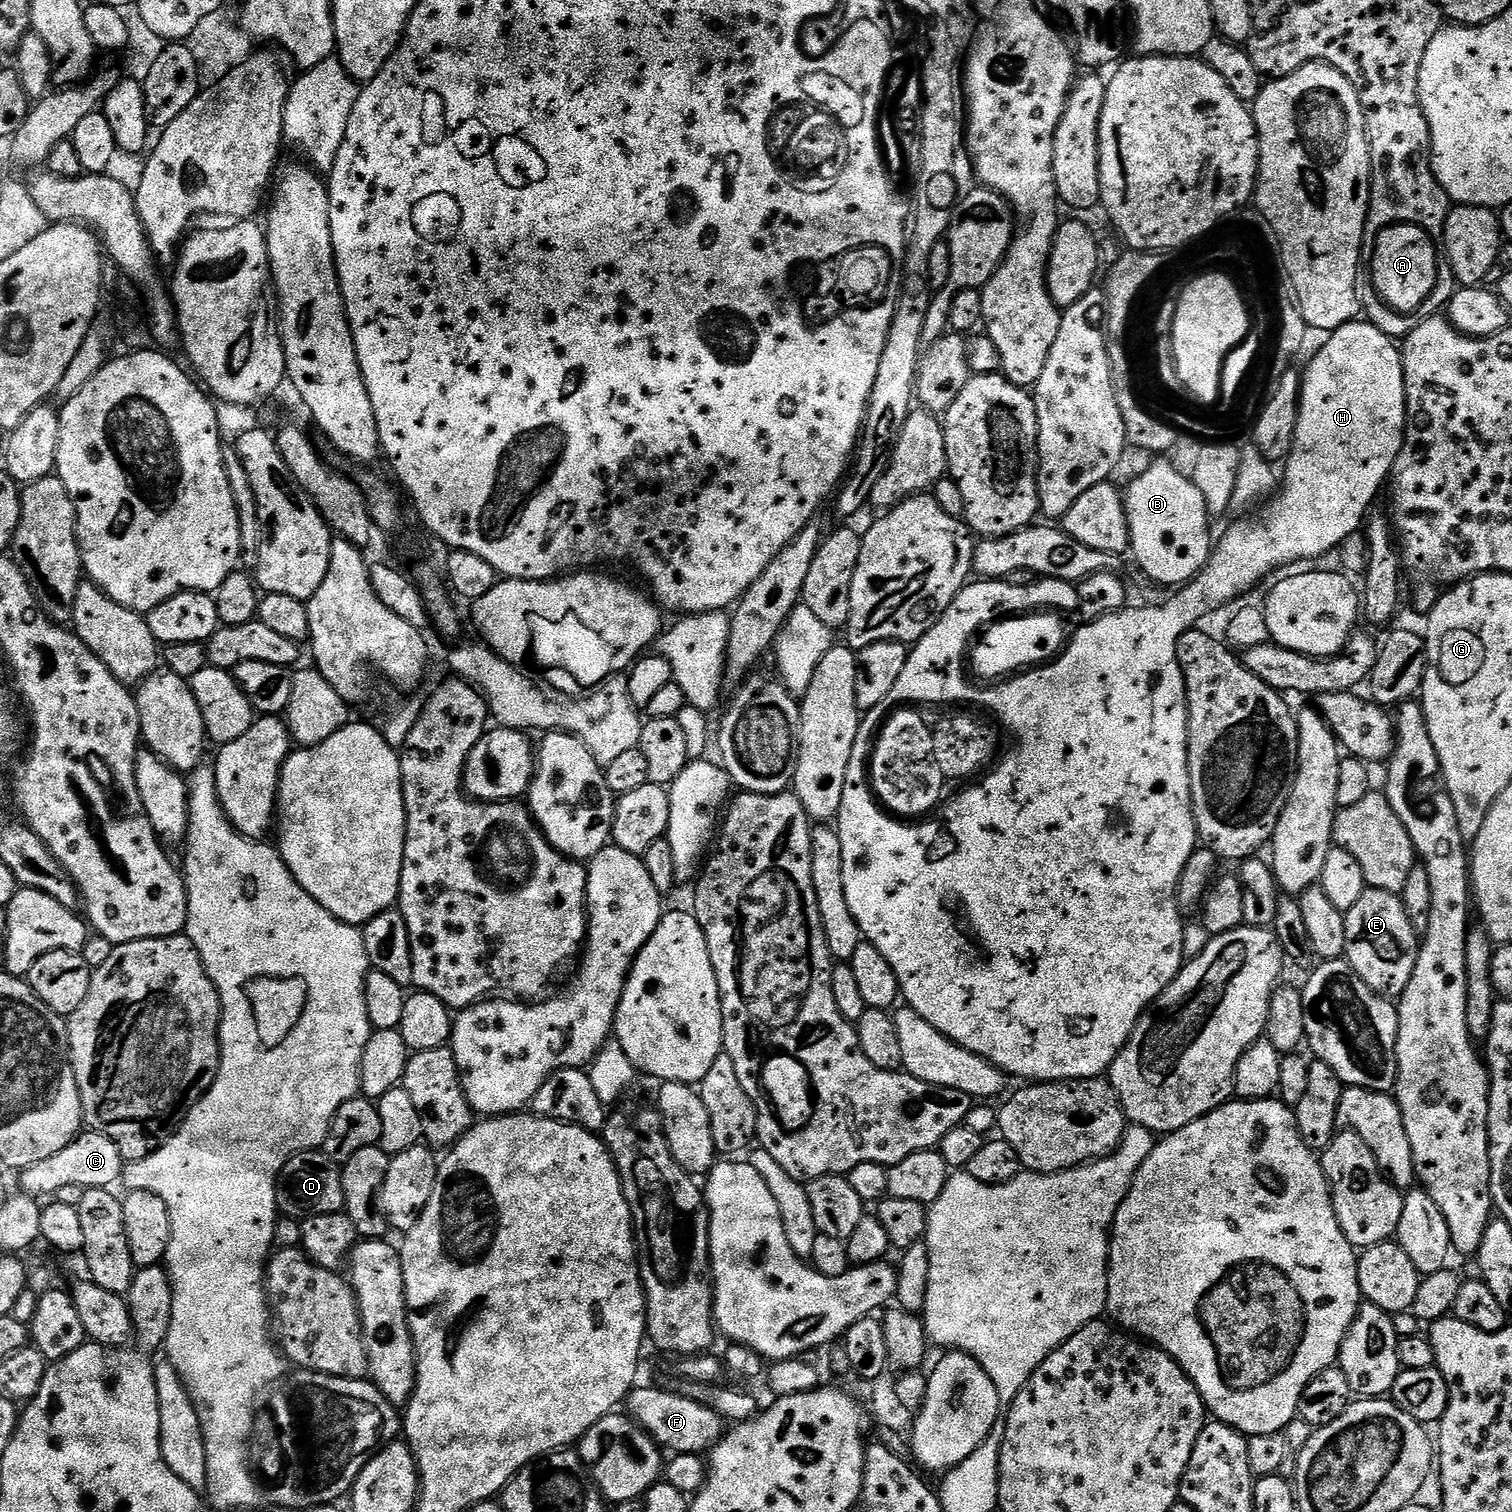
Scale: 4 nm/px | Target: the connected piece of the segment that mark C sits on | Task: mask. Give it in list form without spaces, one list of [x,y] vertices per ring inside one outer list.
[[[84,1130],[70,1142],[70,1146],[58,1150],[58,1154],[45,1158],[43,1162],[34,1162],[34,1166],[23,1169],[19,1173],[19,1191],[25,1196],[52,1198],[55,1197],[58,1190],[63,1190],[65,1186],[71,1184],[77,1184],[84,1189],[111,1189],[116,1186],[112,1184],[119,1185],[121,1183],[125,1163],[118,1146],[114,1146],[114,1142],[110,1142],[110,1138],[106,1138],[106,1134]]]

